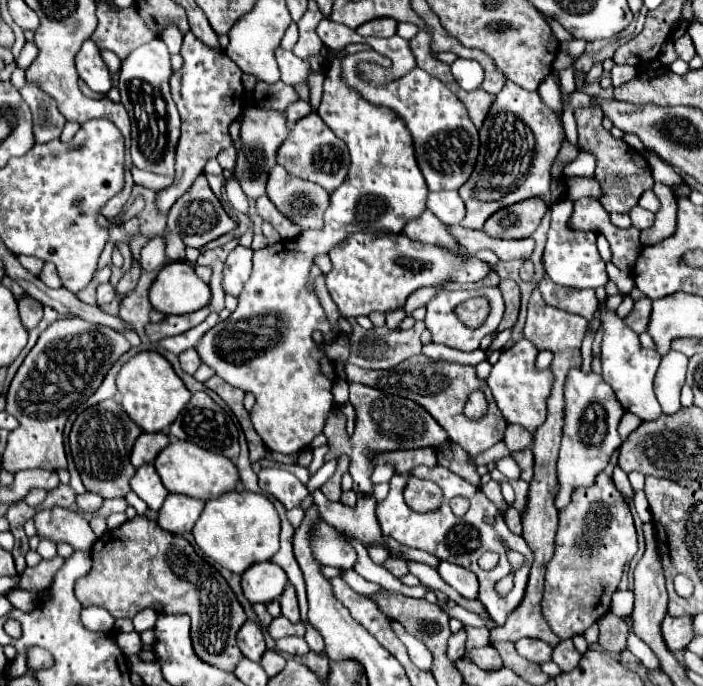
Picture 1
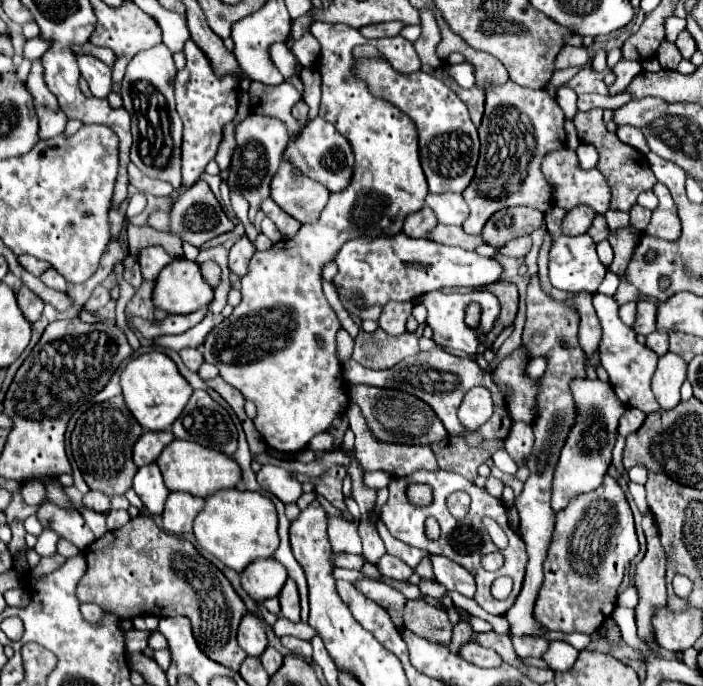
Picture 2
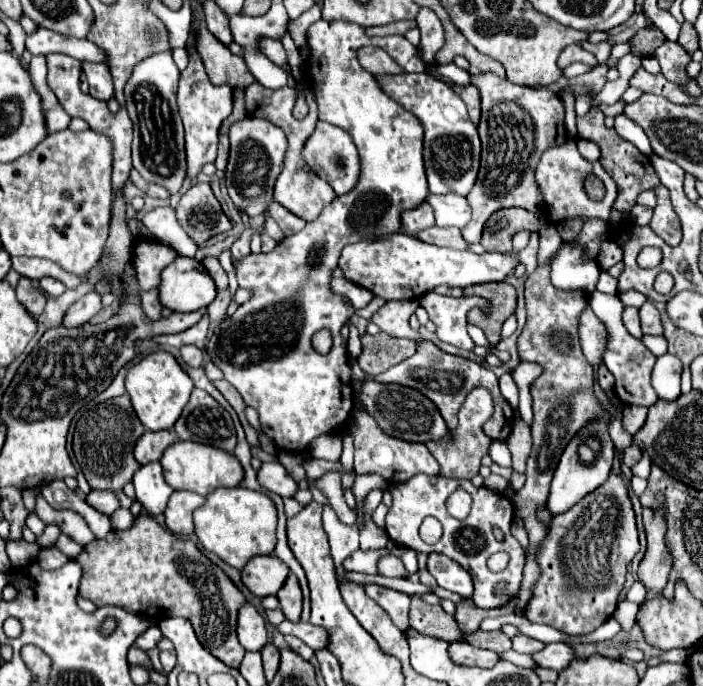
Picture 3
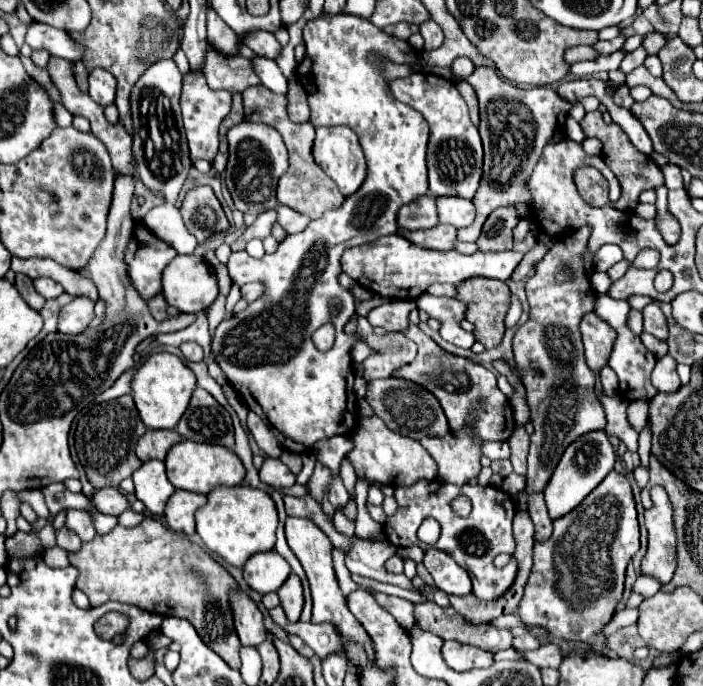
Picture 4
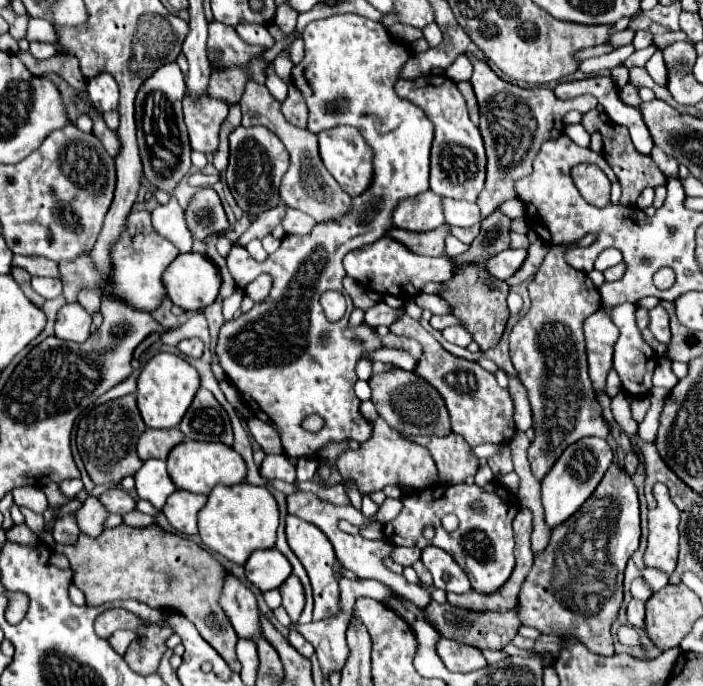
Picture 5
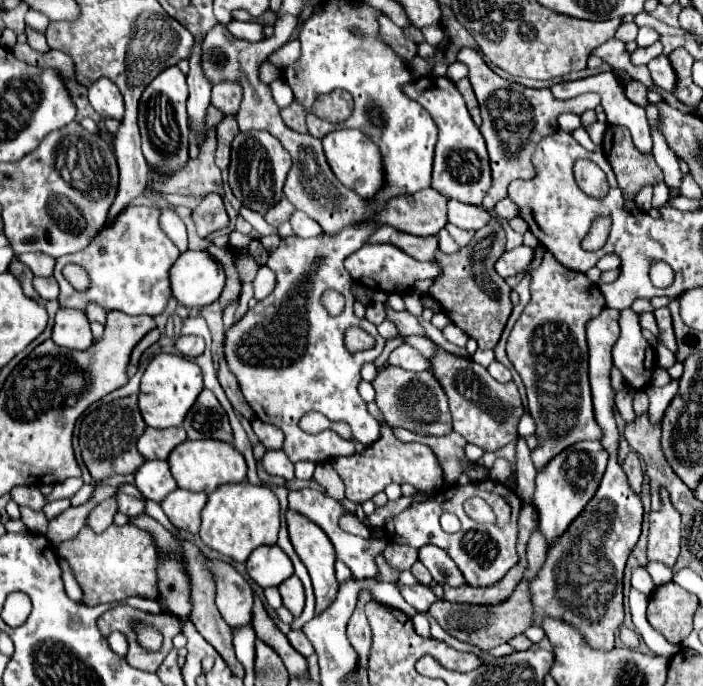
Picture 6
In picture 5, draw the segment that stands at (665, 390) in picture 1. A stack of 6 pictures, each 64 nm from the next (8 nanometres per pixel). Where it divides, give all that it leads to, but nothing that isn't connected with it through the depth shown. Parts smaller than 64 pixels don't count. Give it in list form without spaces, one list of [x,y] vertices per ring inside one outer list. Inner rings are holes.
[[[660,358],[658,360],[658,366],[654,370],[652,382],[654,382],[654,386],[666,388],[666,390],[672,390],[678,384],[676,374],[672,372],[672,360],[668,360],[668,358]]]

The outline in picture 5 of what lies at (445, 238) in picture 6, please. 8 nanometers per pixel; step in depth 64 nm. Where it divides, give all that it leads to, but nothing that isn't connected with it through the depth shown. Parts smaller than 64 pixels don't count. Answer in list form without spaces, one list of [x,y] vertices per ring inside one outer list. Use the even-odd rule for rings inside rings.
[[[448,236],[448,238],[446,238],[446,254],[458,256],[458,254],[464,254],[464,252],[468,252],[468,244],[460,242],[460,240],[454,238],[454,236]]]

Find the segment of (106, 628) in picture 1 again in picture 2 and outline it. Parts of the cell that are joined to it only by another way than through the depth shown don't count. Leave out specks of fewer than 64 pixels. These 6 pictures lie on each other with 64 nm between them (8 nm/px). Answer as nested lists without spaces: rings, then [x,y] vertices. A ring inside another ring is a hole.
[[[82,604],[80,612],[82,612],[84,620],[90,624],[100,624],[104,620],[104,610],[98,608],[96,604]]]

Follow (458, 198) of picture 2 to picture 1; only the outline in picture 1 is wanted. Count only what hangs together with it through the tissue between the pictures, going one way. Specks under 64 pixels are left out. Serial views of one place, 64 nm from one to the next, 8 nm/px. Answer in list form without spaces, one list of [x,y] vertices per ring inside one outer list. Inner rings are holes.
[[[456,190],[430,192],[426,206],[448,226],[460,224],[460,220],[464,218],[464,212],[466,212],[464,202],[462,202],[462,198],[458,196]]]

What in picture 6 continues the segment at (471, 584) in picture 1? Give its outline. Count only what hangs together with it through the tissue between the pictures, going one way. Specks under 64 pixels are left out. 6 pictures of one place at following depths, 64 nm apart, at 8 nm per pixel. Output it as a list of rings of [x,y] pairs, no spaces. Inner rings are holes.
[[[424,546],[418,552],[420,552],[420,562],[430,570],[436,584],[452,586],[452,588],[466,586],[466,580],[464,580],[460,568],[452,562],[448,552],[444,552],[436,546]]]

